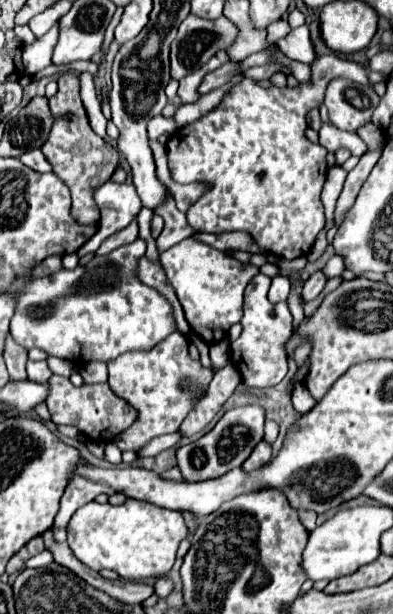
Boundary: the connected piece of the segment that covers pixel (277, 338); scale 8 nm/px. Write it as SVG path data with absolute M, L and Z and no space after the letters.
M256 274L244 292L244 316L240 320L242 334L230 344L232 358L230 362L240 370L242 380L250 388L268 388L282 382L288 372L288 356L284 352L284 342L292 334L292 314L286 302L272 304L268 300L270 278Z

